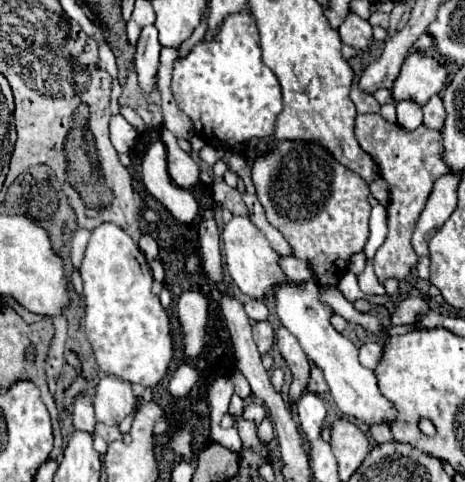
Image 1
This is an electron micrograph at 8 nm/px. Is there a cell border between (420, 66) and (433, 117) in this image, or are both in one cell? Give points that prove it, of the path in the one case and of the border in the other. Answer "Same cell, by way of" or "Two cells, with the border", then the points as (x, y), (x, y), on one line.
Two cells, with the border (422, 106), (428, 103), (428, 101), (434, 95), (440, 95)

